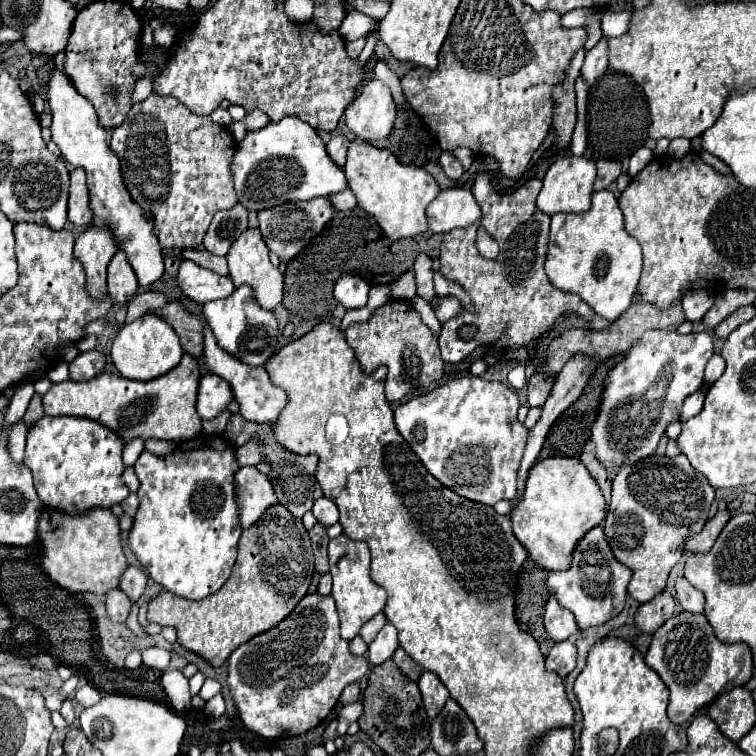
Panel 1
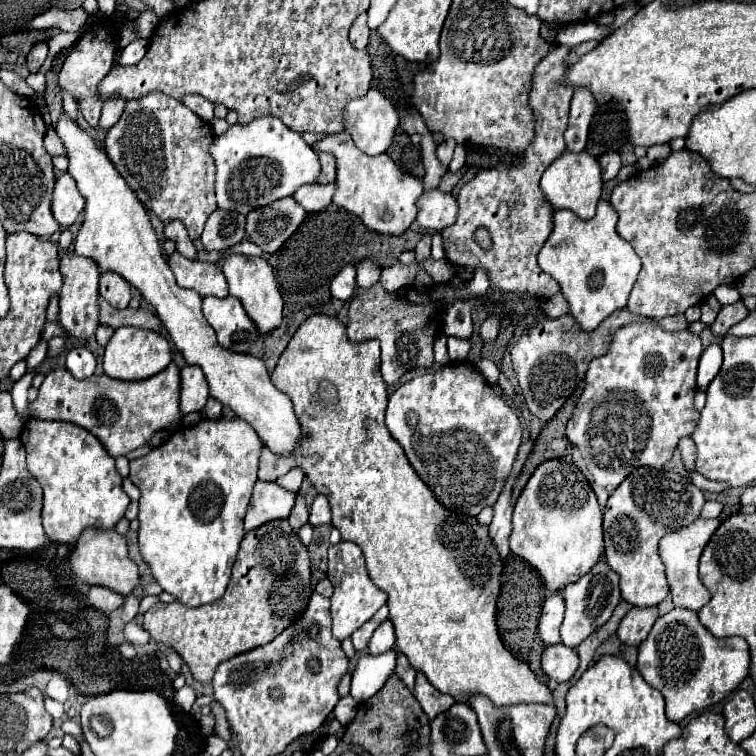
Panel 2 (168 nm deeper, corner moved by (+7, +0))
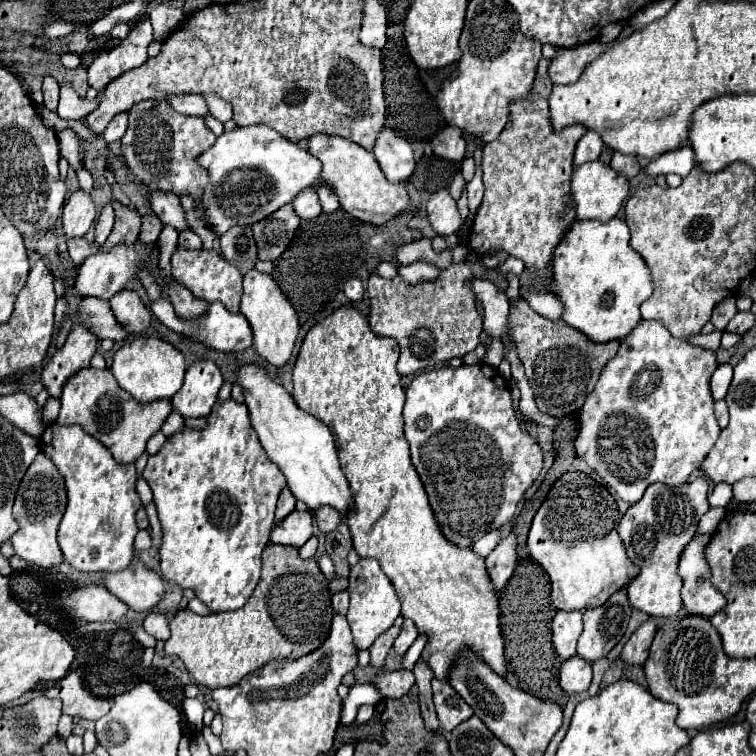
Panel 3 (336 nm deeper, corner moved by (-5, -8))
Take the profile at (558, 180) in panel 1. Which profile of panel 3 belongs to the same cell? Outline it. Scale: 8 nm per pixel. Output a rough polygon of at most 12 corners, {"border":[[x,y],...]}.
{"border":[[610,165],[574,167],[578,219],[610,221],[628,197],[628,179]]}

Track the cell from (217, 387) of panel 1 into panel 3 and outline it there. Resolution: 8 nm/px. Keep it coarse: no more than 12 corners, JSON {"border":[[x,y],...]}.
{"border":[[212,361],[188,367],[172,405],[208,417],[222,383]]}

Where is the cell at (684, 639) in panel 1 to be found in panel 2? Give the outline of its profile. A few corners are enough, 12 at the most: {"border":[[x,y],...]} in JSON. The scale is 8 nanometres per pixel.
{"border":[[672,609],[638,647],[640,675],[682,721],[732,695],[750,667]]}

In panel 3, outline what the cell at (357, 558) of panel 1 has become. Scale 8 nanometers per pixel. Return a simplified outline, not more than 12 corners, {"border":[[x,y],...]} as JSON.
{"border":[[376,559],[350,567],[348,623],[368,649],[400,615]]}

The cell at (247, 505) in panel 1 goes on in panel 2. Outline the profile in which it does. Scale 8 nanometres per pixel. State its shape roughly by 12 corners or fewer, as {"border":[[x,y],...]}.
{"border":[[256,483],[244,527],[288,519],[296,493]]}

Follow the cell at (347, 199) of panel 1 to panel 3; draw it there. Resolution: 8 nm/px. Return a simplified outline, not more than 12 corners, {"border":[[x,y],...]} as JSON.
{"border":[[314,187],[292,201],[298,217],[308,221],[320,217],[320,199]]}

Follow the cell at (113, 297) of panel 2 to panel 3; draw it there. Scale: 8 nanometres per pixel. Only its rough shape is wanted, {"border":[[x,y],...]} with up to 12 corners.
{"border":[[134,291],[110,299],[118,323],[130,333],[144,331],[150,311]]}

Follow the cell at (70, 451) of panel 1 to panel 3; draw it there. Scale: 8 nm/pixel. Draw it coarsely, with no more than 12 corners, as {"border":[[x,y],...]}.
{"border":[[78,425],[40,447],[66,483],[58,529],[80,571],[128,567],[134,465]]}

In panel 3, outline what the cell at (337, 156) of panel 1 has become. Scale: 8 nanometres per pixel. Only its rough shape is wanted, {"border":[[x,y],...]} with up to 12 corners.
{"border":[[318,185],[324,213],[340,207],[336,191],[328,185]]}

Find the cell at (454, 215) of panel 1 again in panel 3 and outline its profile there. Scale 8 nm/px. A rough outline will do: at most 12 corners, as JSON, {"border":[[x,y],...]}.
{"border":[[448,189],[432,193],[426,213],[442,237],[462,225],[456,201]]}

